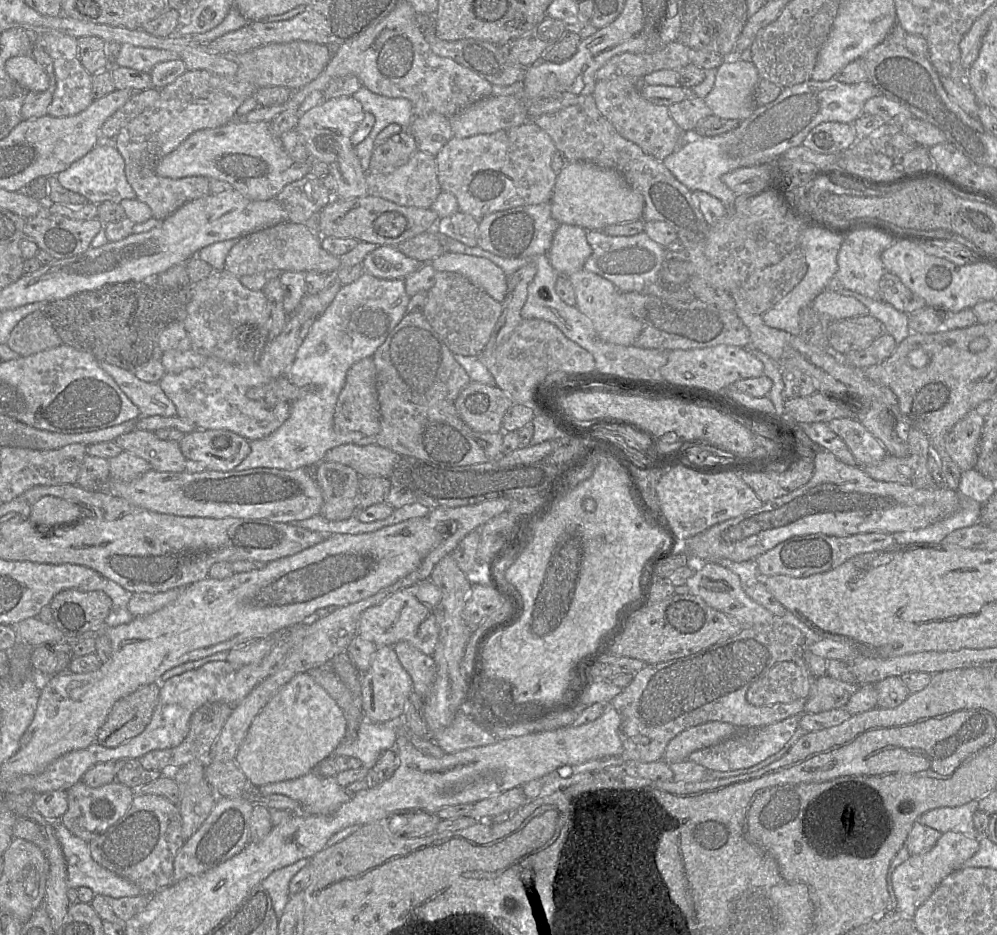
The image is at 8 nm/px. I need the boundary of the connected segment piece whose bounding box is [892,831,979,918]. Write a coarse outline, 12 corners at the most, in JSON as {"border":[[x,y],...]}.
{"border":[[948,831],[894,870],[897,911],[913,918],[978,849]]}

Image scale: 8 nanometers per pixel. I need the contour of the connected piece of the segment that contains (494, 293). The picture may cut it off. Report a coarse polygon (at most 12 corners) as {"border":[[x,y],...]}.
{"border":[[445,251],[435,271],[461,274],[500,303],[508,277],[487,258]]}

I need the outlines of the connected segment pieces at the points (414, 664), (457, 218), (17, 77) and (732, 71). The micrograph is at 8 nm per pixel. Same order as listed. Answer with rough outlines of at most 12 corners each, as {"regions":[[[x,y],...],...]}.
{"regions":[[[405,641],[393,647],[425,699],[436,678],[433,657]],[[459,210],[439,218],[434,229],[477,246],[478,221]],[[32,55],[9,58],[6,72],[21,89],[44,91],[48,76]],[[725,56],[704,101],[741,121],[756,107],[752,61]]]}

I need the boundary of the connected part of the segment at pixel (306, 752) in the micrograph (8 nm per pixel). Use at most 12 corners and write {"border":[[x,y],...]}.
{"border":[[298,673],[255,717],[235,761],[257,787],[314,770],[344,711]]}

